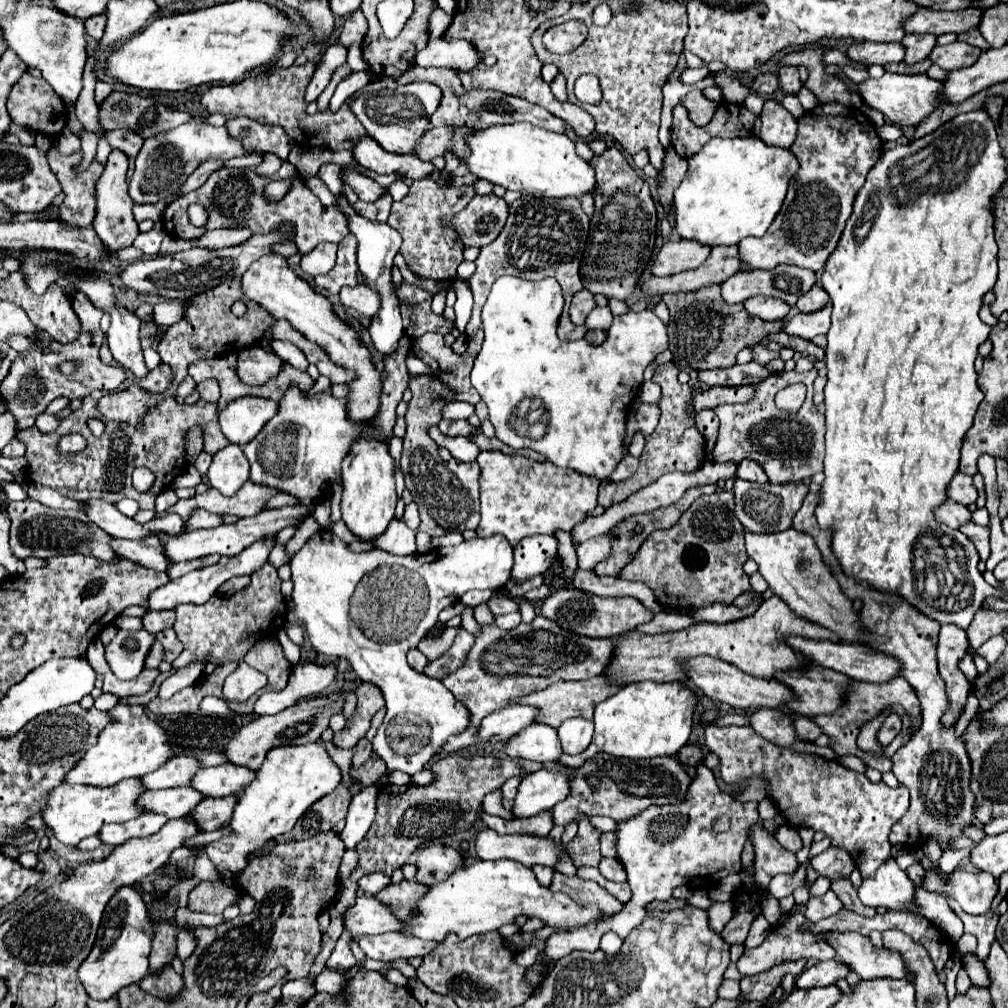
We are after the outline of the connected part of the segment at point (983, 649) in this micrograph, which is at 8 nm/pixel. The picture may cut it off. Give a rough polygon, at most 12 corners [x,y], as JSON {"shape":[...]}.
{"shape":[[997,635],[969,655],[980,655],[989,664],[999,658],[1006,645],[1003,636]]}

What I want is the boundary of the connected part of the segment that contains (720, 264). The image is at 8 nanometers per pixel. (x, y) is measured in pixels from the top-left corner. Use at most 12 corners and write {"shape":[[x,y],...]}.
{"shape":[[714,247],[698,269],[642,281],[648,297],[720,285],[740,271],[736,247]]}

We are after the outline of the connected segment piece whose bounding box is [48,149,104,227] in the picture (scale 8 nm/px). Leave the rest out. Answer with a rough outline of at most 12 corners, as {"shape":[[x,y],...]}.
{"shape":[[50,149],[52,171],[66,199],[62,221],[88,227],[96,215],[94,161],[78,175],[82,153],[66,157]]}

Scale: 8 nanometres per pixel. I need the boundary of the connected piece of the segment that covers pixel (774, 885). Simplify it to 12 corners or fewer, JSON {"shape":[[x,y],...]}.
{"shape":[[808,861],[792,875],[776,875],[768,891],[780,899],[806,881]]}

